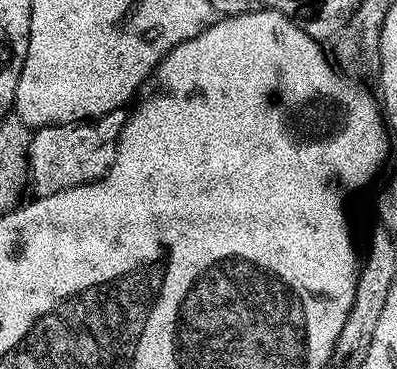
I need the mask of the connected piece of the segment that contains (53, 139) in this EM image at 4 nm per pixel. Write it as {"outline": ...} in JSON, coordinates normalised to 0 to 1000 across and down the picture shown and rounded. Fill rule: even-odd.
{"outline":[[[300,298],[252,312],[242,328],[91,347],[73,393],[81,526],[93,534],[136,528],[257,485],[295,423],[295,385],[315,347],[317,320],[317,304]]]}

